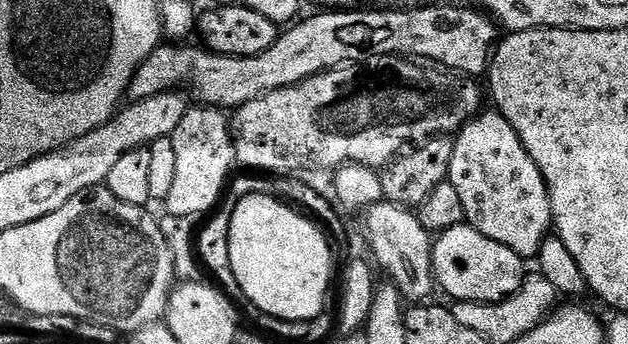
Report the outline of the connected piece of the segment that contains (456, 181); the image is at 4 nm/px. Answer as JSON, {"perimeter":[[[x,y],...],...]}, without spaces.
{"perimeter":[[[496,110],[482,111],[468,120],[453,140],[453,153],[451,154],[451,170],[447,183],[455,186],[459,198],[463,201],[465,219],[479,234],[491,238],[495,242],[503,242],[515,254],[523,258],[536,257],[537,251],[543,246],[546,236],[553,228],[553,215],[551,214],[551,198],[547,194],[547,186],[539,168],[511,126],[507,118]]]}

